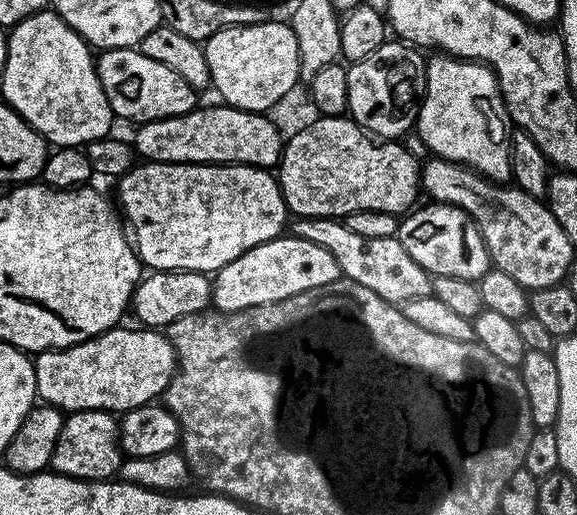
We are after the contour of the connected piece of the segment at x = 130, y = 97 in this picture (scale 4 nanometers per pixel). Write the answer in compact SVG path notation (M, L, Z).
M108 48L99 51L96 63L100 86L104 86L104 94L119 121L145 122L172 118L180 114L188 114L196 106L196 100L194 100L196 89L188 86L188 82L184 82L184 78L180 78L180 74L176 74L176 70L168 70L168 66L164 66L164 62L155 62L153 58L148 58L148 54L144 54L138 48Z

